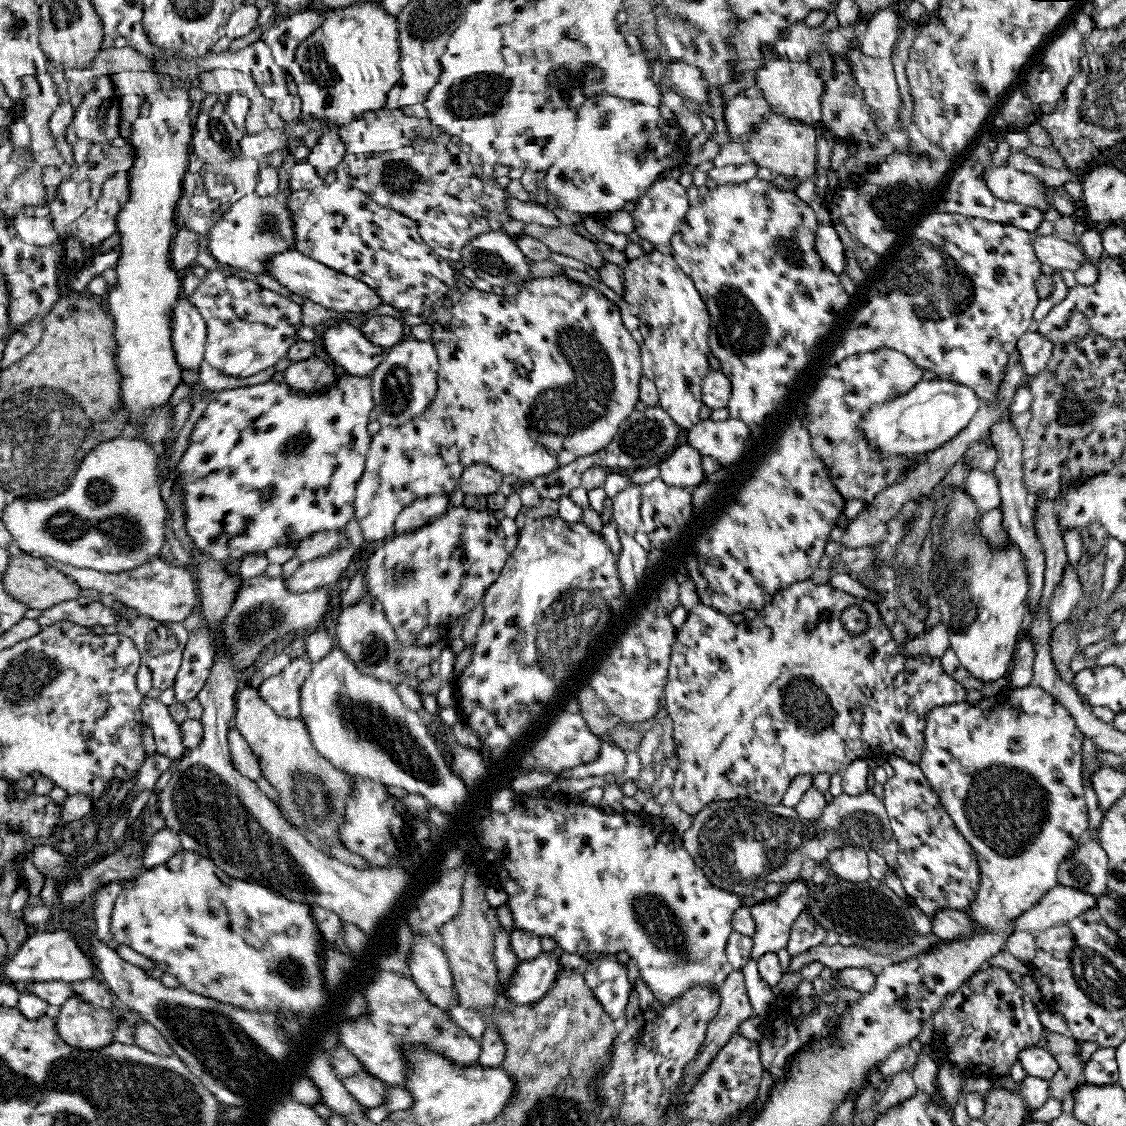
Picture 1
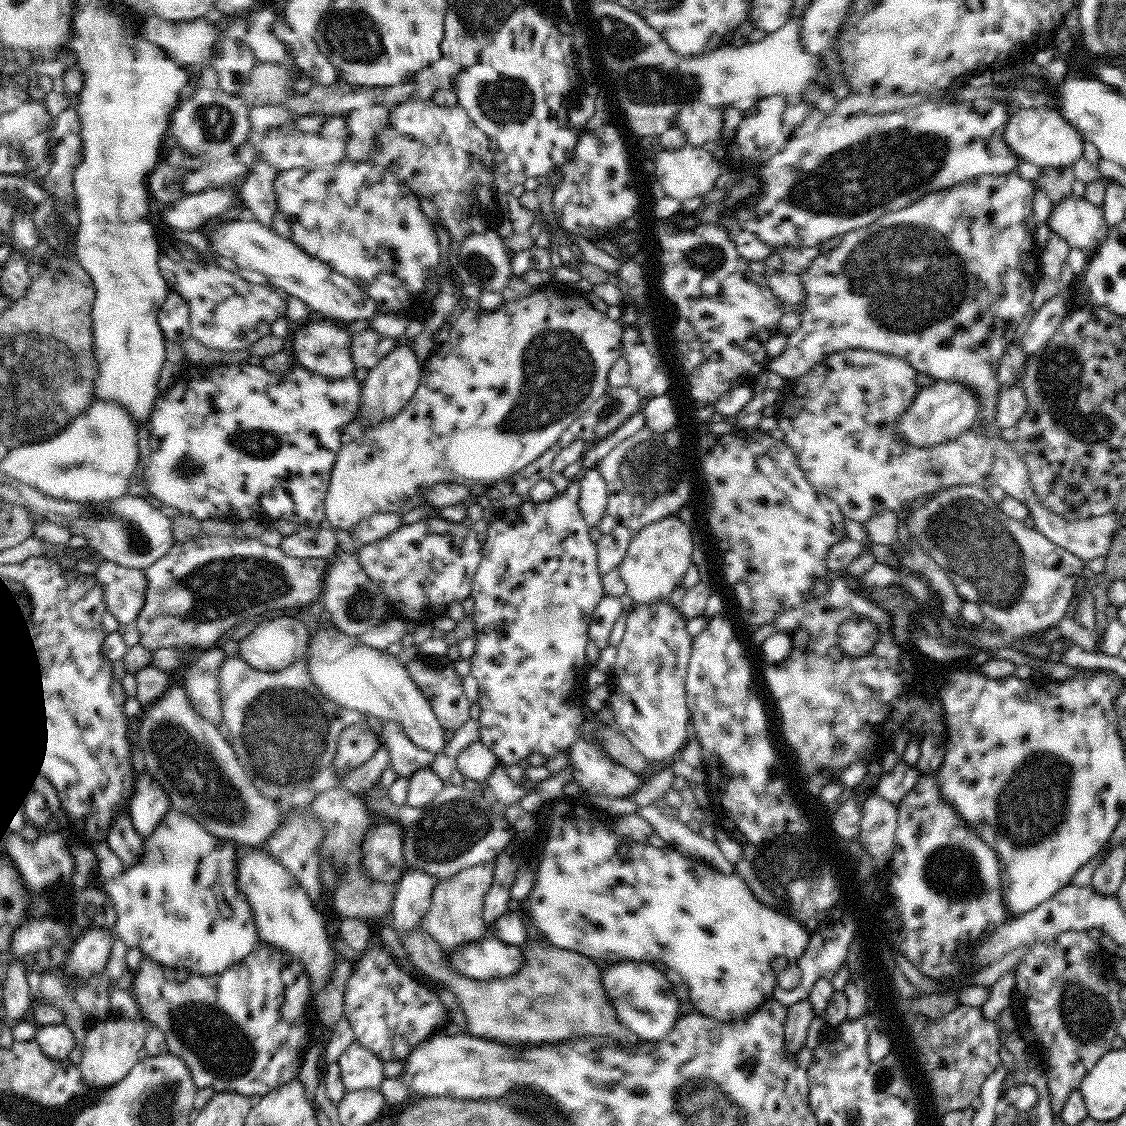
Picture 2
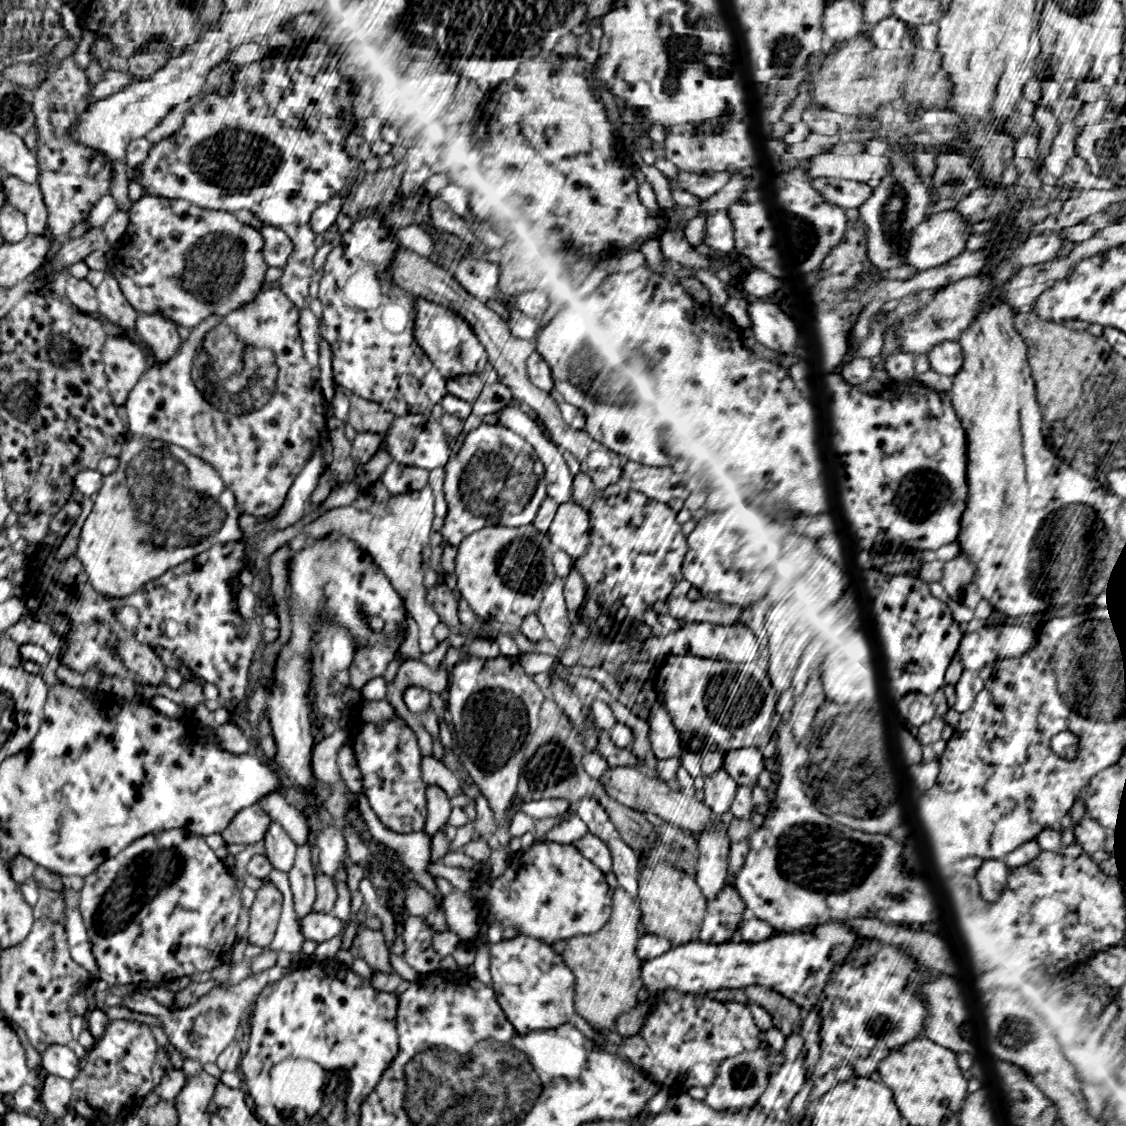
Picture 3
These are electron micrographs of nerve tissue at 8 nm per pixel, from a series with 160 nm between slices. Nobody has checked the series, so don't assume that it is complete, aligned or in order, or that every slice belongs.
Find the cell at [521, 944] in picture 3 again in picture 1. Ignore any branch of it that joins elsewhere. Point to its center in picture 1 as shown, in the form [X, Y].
[609, 982]

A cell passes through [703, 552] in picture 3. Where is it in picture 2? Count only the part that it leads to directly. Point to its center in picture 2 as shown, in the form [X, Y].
[427, 565]

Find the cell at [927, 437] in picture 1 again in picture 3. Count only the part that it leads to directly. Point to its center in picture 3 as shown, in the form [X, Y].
[160, 336]

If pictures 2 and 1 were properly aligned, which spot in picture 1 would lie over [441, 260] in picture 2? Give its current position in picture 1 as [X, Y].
[429, 250]

